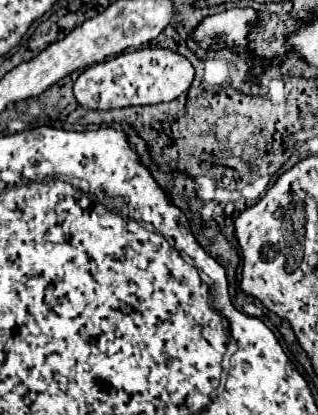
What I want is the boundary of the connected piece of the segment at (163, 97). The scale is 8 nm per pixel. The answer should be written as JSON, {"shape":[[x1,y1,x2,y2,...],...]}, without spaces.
{"shape":[[139,48,135,52,123,52,111,60,99,62,83,70,73,86,75,98,83,108,89,110,111,110,127,106,147,106,175,100,179,94,187,92,193,82,191,62,165,48]]}

